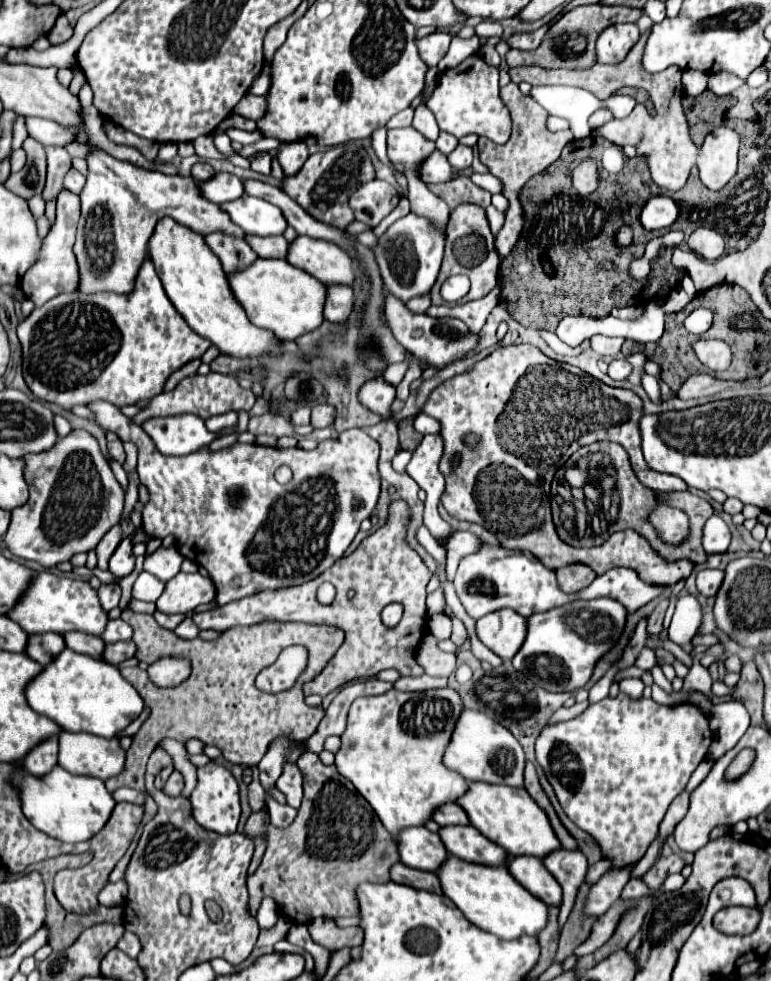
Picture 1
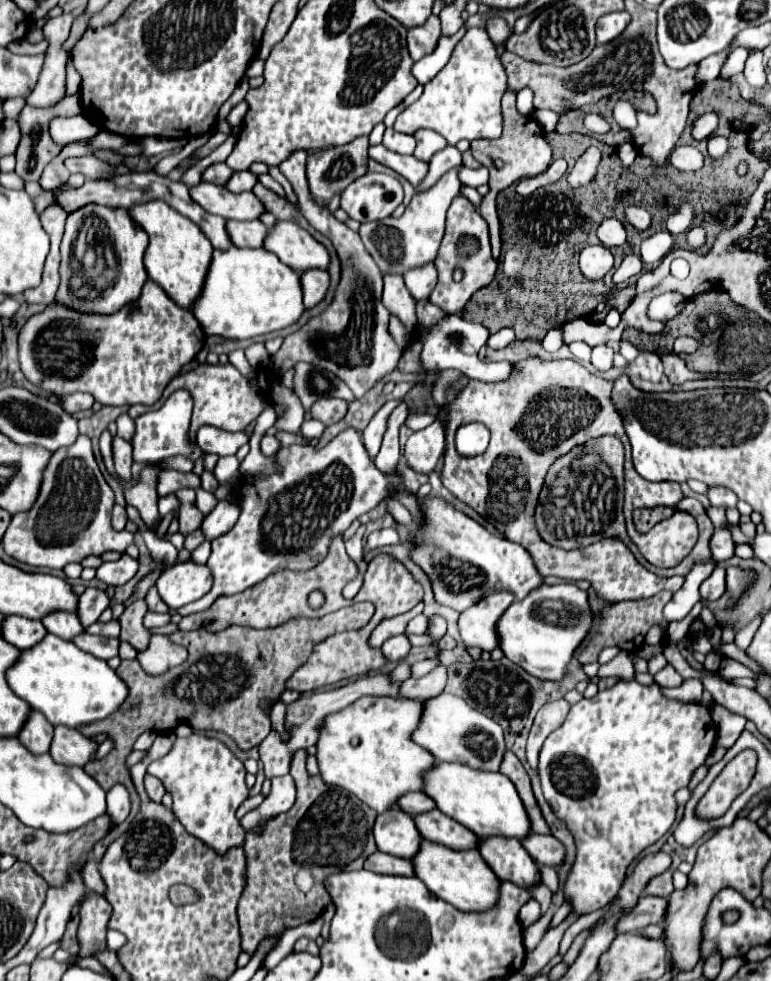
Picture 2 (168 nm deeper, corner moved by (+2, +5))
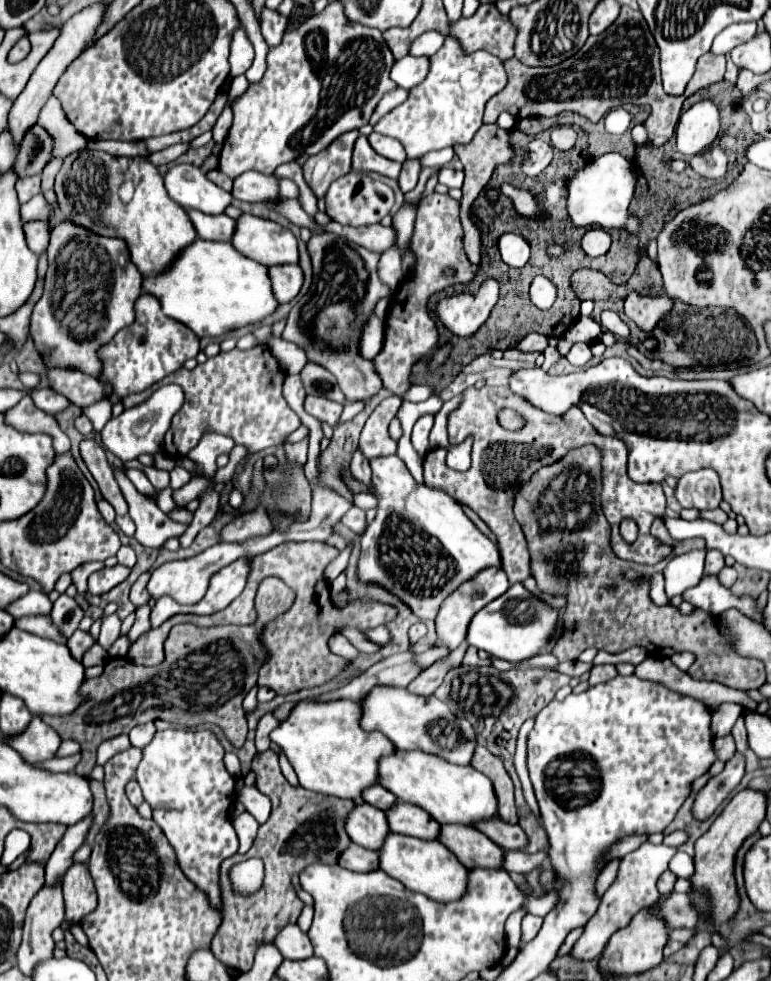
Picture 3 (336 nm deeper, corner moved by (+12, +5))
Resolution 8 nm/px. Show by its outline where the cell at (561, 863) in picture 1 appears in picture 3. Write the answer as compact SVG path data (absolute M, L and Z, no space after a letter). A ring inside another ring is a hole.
M501 818L483 822L483 826L477 826L477 828L483 830L483 834L487 834L503 850L525 850L529 844L527 834L521 830L521 826L511 826Z

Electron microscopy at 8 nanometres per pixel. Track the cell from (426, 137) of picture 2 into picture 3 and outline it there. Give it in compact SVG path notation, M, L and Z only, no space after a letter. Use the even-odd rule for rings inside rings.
M413 158L413 160L403 162L403 170L401 170L401 176L399 176L399 186L401 186L403 192L409 192L409 190L415 188L421 170L423 170L421 158Z

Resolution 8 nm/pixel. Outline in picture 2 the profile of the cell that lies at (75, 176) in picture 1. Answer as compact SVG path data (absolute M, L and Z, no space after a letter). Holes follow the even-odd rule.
M53 158L53 160L47 164L47 168L43 170L43 174L41 174L41 178L39 178L39 186L41 186L43 190L53 190L53 188L57 188L61 182L67 182L67 180L69 180L69 172L65 170L63 160Z

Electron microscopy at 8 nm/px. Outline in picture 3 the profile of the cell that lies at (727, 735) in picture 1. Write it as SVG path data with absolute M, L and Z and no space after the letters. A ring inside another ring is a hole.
M721 704L717 710L711 712L711 732L713 736L727 736L735 726L737 718L741 716L739 704Z

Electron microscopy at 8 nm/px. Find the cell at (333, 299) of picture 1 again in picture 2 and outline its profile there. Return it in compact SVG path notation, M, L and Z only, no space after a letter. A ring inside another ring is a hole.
M305 270L301 272L301 290L303 290L303 304L307 308L315 306L323 300L329 286L329 274L325 270Z

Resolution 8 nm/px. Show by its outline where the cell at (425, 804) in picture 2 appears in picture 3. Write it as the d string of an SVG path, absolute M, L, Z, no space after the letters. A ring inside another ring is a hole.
M375 784L375 786L371 786L371 790L367 790L367 794L363 794L363 800L365 800L367 804L371 804L371 806L375 806L375 808L379 808L379 810L385 812L385 810L389 810L391 806L395 806L397 796L391 794L387 788Z

